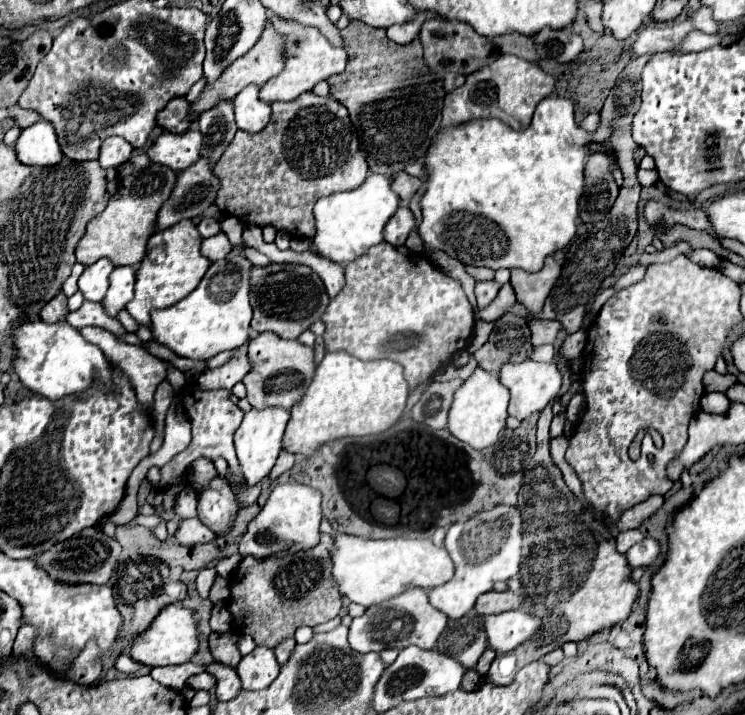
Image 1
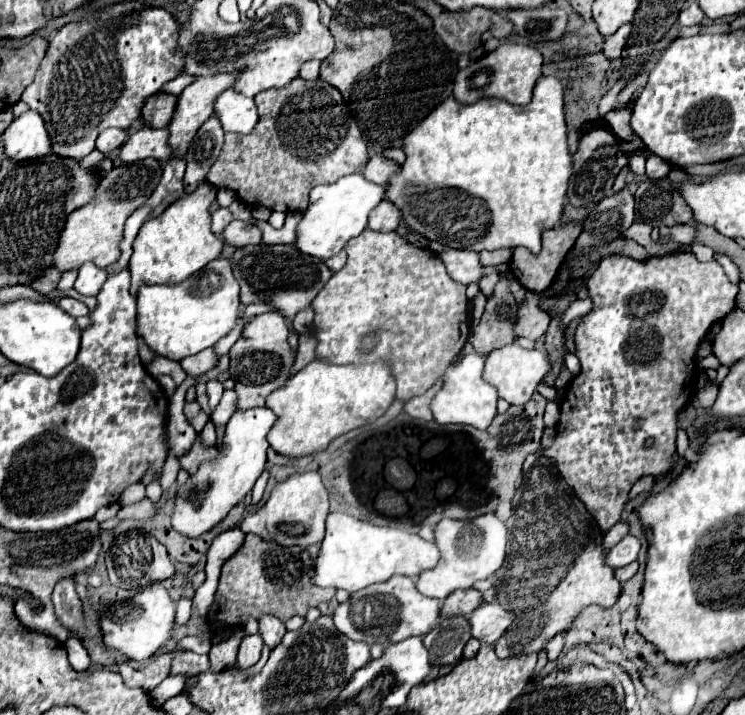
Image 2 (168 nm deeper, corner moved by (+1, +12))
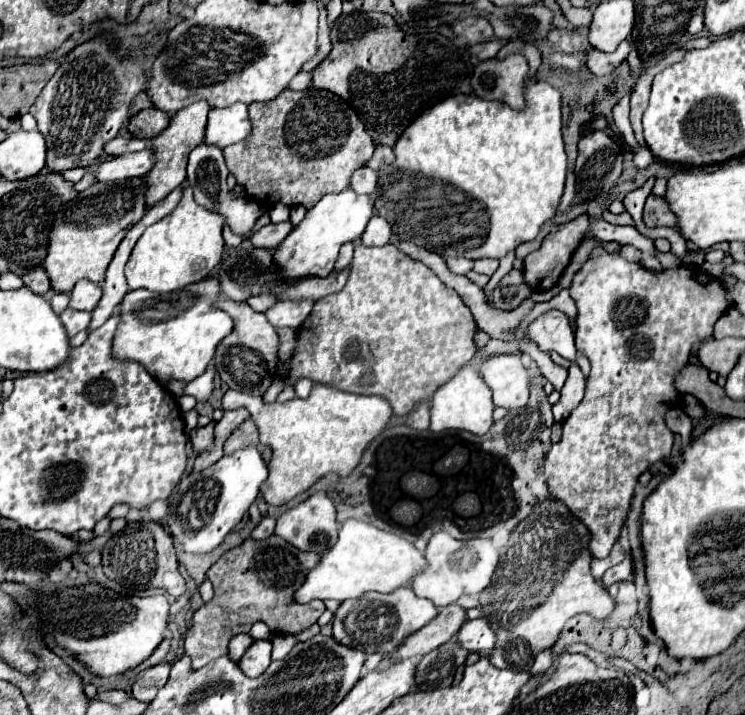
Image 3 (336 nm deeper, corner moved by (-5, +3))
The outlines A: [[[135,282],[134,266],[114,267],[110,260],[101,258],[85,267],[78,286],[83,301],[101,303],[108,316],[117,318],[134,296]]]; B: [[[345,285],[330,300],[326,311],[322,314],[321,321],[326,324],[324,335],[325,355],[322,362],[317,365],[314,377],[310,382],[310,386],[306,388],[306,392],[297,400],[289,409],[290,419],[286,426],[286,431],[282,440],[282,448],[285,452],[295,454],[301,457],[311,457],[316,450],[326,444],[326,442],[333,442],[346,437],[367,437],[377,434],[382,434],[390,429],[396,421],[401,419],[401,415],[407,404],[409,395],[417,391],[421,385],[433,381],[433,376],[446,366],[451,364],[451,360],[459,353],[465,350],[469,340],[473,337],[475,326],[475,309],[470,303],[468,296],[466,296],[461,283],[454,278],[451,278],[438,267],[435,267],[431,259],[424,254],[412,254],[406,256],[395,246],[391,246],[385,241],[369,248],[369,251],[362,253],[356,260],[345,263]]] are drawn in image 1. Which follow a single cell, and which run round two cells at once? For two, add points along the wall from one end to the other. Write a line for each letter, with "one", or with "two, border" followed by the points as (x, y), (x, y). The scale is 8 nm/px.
A: two, border (115, 267), (108, 276), (108, 286), (100, 300), (101, 302)
B: two, border (325, 353), (342, 350), (362, 360), (387, 358), (396, 361), (403, 369), (410, 393)

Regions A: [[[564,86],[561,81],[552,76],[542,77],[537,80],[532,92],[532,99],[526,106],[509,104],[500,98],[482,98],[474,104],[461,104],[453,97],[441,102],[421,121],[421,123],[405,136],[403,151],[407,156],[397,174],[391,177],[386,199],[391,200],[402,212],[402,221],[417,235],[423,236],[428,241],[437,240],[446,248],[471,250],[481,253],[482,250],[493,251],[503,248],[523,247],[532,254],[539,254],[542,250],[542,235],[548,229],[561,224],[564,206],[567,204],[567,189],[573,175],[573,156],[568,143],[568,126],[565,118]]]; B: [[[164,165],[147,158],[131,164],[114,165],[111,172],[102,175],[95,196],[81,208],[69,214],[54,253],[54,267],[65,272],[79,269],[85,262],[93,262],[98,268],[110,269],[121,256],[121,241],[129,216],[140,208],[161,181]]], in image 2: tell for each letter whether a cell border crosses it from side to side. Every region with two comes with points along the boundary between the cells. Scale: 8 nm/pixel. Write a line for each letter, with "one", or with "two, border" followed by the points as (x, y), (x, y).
A: one
B: one

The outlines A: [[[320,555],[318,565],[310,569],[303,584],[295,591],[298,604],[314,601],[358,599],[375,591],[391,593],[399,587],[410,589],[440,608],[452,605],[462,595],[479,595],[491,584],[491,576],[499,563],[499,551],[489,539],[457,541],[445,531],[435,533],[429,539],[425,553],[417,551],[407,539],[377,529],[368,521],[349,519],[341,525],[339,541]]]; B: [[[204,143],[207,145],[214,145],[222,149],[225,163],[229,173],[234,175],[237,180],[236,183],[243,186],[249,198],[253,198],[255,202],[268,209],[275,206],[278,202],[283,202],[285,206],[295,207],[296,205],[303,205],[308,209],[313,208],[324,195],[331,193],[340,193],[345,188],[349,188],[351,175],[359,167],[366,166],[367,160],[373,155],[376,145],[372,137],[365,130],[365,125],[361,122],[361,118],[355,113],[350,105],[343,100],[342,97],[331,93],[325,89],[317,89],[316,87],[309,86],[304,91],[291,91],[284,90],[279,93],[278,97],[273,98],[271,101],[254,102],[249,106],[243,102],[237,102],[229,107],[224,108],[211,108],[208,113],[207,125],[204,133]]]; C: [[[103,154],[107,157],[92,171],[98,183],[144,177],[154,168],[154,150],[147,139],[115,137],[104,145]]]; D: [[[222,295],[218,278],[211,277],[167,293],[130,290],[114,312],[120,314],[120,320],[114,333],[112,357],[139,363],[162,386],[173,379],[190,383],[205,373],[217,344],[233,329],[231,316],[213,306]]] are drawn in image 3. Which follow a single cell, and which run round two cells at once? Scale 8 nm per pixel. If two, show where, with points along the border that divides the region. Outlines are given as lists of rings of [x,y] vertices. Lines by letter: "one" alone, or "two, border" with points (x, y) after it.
A: two, border (423, 553), (425, 567), (411, 581), (410, 586)
B: two, border (248, 106), (247, 118), (250, 123), (250, 130), (241, 140), (227, 145), (222, 150)
C: two, border (148, 147), (137, 151), (125, 152), (117, 156), (107, 156)
D: one

